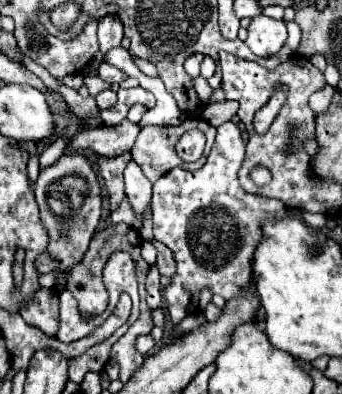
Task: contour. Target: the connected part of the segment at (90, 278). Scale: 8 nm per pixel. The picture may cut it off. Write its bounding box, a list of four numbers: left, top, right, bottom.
[67,224,149,318]

